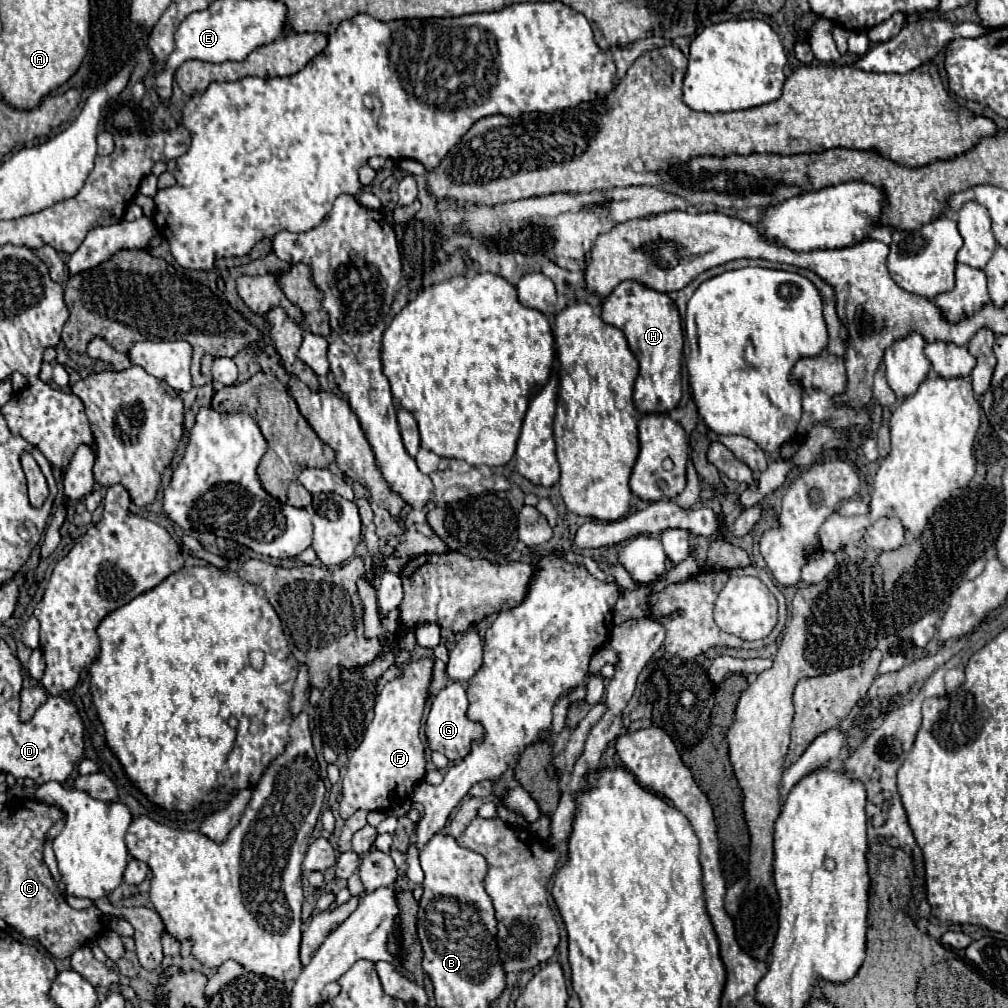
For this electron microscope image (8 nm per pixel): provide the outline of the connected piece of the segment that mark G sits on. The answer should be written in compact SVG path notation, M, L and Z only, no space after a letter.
M459 681L449 683L431 703L427 721L425 721L425 737L427 737L427 745L431 751L439 751L443 753L447 759L451 761L459 761L463 759L469 749L471 749L471 741L473 739L481 739L483 737L483 727L479 723L473 723L465 717L467 711L467 695L465 689Z

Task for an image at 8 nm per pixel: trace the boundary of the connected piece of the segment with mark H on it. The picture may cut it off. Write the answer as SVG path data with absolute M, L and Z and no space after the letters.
M623 281L603 297L601 319L623 331L629 349L639 361L633 401L639 413L669 413L681 399L681 359L683 331L677 305L667 293L649 289L639 281Z

